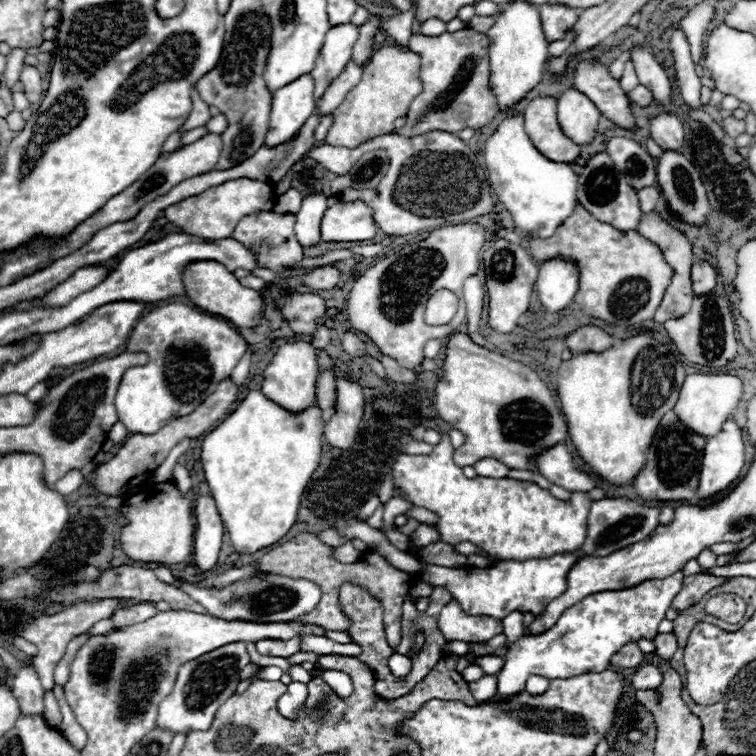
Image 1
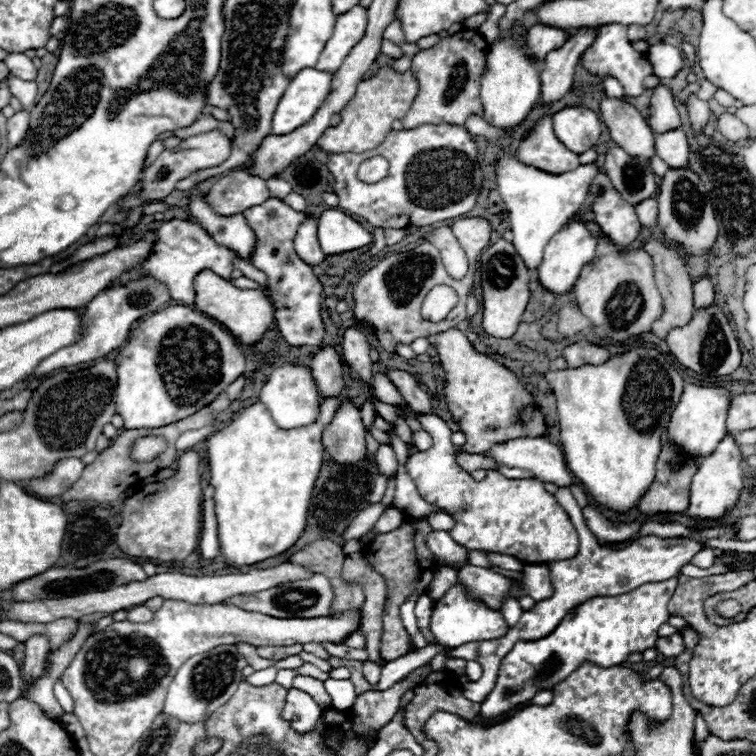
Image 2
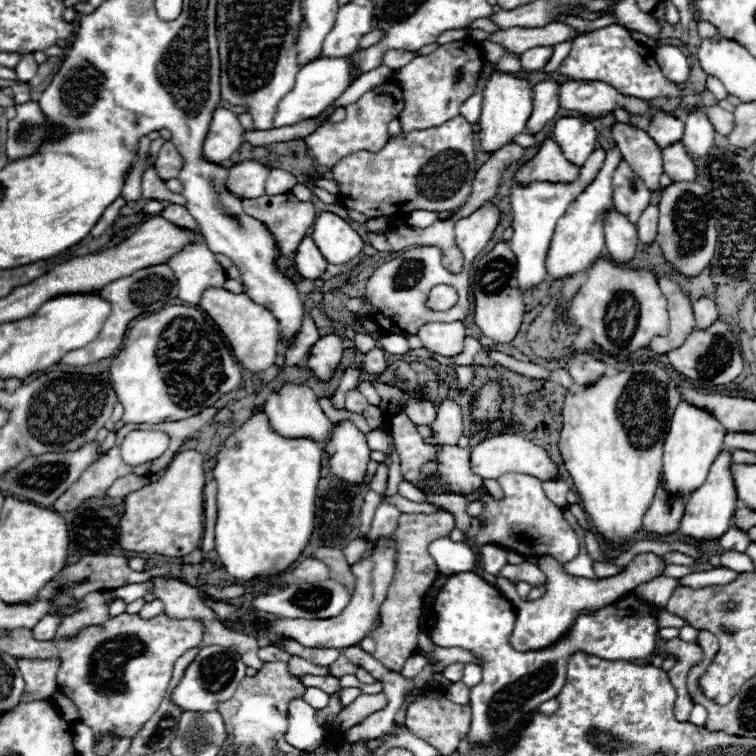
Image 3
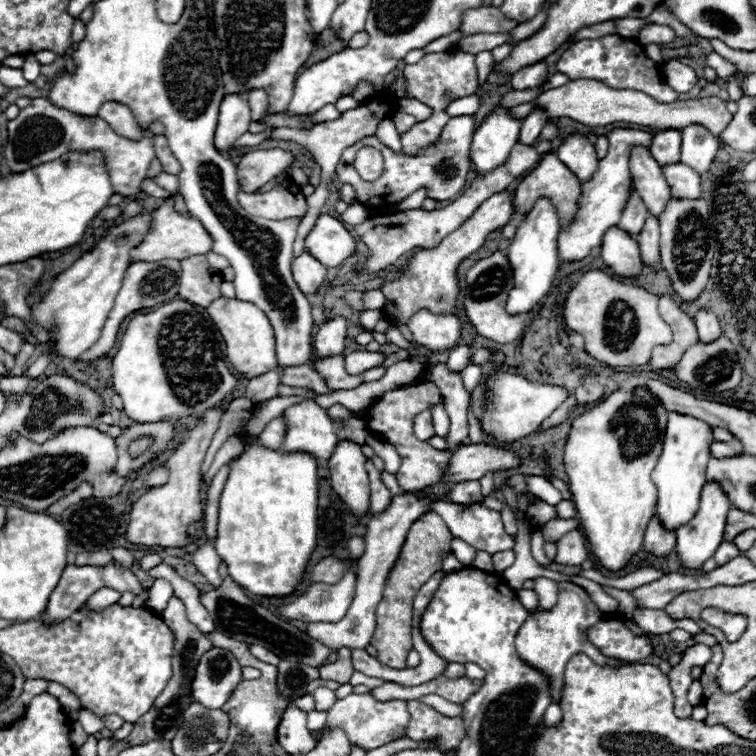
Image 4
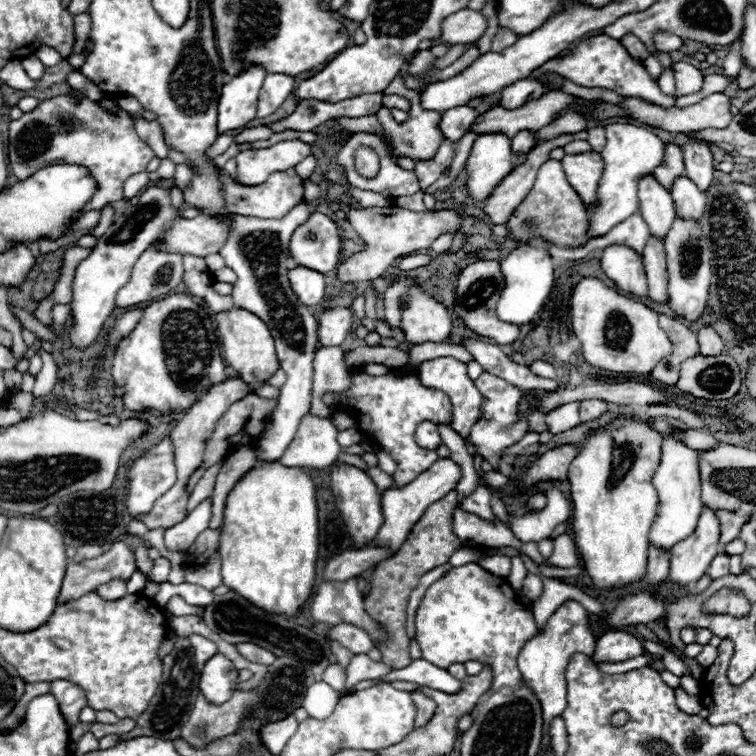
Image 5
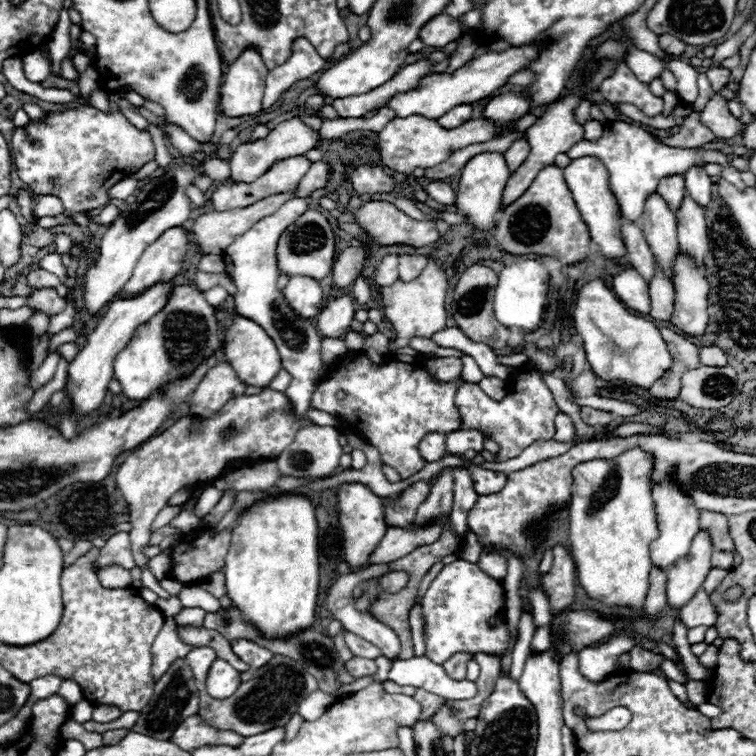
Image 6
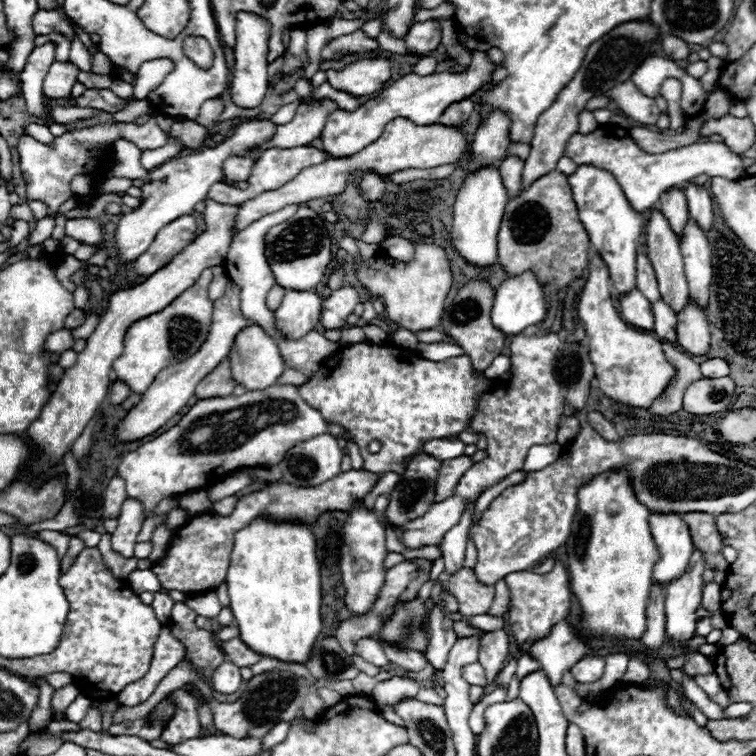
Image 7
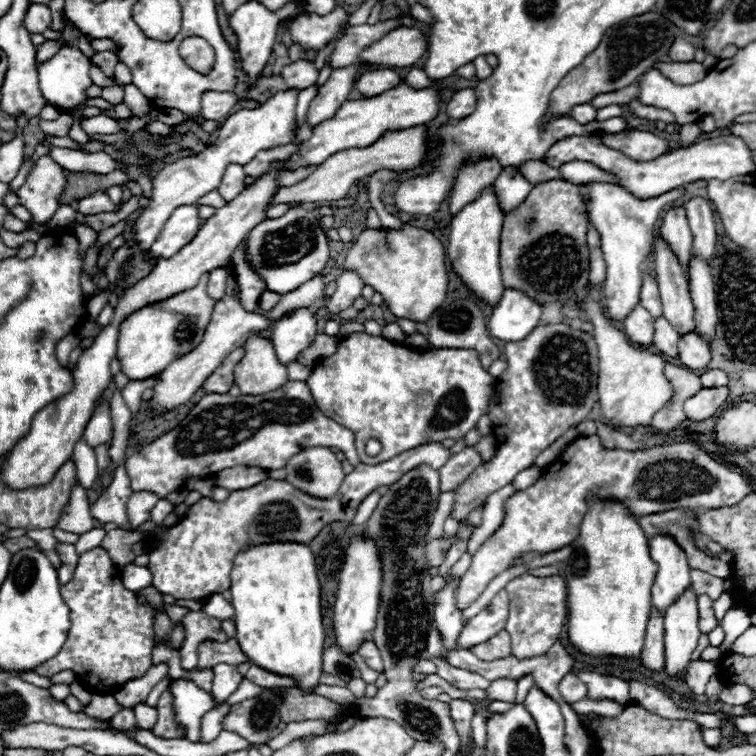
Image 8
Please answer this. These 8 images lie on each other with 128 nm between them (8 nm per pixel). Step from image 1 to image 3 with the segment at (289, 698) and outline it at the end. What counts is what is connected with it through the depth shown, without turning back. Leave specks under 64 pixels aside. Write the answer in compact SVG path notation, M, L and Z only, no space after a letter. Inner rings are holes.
M302 698L288 704L286 742L302 752L314 752L324 742L324 730L316 722L316 710Z

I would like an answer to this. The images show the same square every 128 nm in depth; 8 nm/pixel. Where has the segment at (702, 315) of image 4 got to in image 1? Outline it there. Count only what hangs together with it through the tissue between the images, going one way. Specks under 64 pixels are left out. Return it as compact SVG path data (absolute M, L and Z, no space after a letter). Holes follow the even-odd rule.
M696 260L692 264L692 288L694 288L694 294L696 296L702 296L702 294L710 294L716 286L716 268L710 266L708 262L700 262Z

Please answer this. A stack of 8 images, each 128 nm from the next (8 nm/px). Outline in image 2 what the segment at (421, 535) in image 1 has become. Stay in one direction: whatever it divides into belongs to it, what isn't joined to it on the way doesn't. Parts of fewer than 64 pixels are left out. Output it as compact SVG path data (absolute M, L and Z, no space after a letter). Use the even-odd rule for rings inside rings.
M434 530L434 532L426 538L426 544L428 544L428 548L434 552L434 556L436 556L438 560L446 562L448 566L452 566L452 564L464 566L466 560L468 560L468 554L470 554L468 548L460 546L458 542L454 542L452 536L450 536L448 532L444 532L444 530Z

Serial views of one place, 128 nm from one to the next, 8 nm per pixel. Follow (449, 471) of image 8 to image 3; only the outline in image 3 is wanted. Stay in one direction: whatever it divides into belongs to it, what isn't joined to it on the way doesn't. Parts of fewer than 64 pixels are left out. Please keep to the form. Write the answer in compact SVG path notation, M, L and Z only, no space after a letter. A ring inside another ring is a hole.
M448 512L438 514L402 514L400 526L396 530L396 574L394 582L388 588L388 596L380 606L380 624L372 632L372 640L376 642L374 658L382 662L386 668L400 672L406 662L416 652L416 634L418 634L418 616L424 604L424 594L432 586L438 576L438 566L432 560L428 546L430 542L450 536L454 528L454 516Z

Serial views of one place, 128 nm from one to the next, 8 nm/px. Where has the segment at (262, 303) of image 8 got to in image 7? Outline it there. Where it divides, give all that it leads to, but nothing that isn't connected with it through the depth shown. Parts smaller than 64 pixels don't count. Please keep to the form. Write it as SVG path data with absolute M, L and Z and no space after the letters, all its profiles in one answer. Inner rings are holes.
M276 284L268 293L266 304L271 311L276 311L280 306L281 299L285 294L285 289Z

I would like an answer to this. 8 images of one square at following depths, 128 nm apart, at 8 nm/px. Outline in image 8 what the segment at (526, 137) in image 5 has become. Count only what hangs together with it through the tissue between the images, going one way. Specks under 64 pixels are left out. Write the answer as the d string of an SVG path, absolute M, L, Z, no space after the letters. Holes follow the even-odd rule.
M504 168L494 182L494 192L504 214L512 212L532 190L532 184L514 168Z

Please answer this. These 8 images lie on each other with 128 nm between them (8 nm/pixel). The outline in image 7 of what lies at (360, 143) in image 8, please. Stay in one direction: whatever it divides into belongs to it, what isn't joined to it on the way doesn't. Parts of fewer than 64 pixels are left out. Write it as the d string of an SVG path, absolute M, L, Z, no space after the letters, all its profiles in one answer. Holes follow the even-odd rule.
M476 52L472 54L472 64L468 66L466 72L462 74L430 74L430 76L416 76L416 74L406 74L398 78L392 86L384 88L380 94L358 106L358 110L348 112L348 110L336 110L330 114L320 140L322 140L322 150L324 154L332 158L340 158L346 154L354 154L362 148L366 148L370 142L374 142L382 132L384 126L394 120L394 118L408 118L414 124L436 124L438 118L444 114L446 106L452 102L458 102L462 98L472 96L476 90L480 90L482 84L490 80L490 72L496 66L486 60L486 52Z

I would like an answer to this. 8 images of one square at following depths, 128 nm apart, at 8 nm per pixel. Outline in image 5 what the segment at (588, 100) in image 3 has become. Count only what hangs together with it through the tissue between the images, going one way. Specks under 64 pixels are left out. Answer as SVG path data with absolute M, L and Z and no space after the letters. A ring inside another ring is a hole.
M548 92L542 98L528 102L526 106L518 110L502 110L502 108L492 108L484 114L480 114L470 130L476 134L506 134L508 138L514 138L522 130L538 132L546 124L554 120L554 116L568 108L572 102L572 96L564 92ZM722 92L718 94L710 94L706 96L704 100L700 100L698 104L694 106L688 106L688 108L670 108L670 110L660 110L658 106L650 106L646 102L638 102L636 98L630 98L630 100L624 100L626 102L626 110L628 112L622 112L620 108L612 106L612 104L606 104L606 102L596 102L594 106L594 114L596 118L604 120L604 118L612 118L612 116L628 116L628 118L634 118L634 120L640 120L648 126L656 126L656 128L662 128L662 130L668 130L668 132L682 132L682 134L690 134L694 130L704 130L704 128L726 128L730 122L732 122L732 114L730 114L730 98Z

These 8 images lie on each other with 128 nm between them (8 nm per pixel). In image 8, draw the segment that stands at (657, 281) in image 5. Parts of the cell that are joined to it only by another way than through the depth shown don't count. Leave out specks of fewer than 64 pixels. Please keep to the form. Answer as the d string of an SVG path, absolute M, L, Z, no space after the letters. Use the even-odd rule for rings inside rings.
M658 318L654 322L654 326L656 326L656 332L654 332L654 348L664 358L678 358L678 340L680 340L680 336L676 334L676 330L664 318Z

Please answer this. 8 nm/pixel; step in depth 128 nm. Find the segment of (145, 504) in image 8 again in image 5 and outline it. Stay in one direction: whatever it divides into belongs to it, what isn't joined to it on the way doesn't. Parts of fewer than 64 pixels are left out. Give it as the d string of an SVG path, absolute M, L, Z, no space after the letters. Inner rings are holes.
M118 540L112 544L108 552L104 552L98 558L84 560L80 564L68 564L64 582L62 582L62 594L58 596L58 604L64 604L72 598L80 598L86 592L96 590L96 586L106 584L114 578L128 580L136 572L134 556L130 548ZM132 566L132 570L130 570Z

